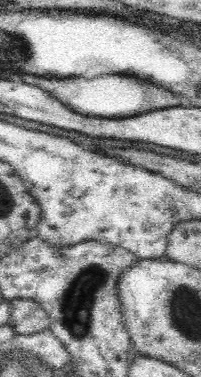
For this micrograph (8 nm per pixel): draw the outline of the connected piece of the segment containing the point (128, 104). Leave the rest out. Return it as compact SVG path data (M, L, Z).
M23 75L21 77L25 83L35 85L57 97L62 105L67 109L89 115L89 117L100 118L128 118L140 116L141 113L149 111L168 109L180 106L178 96L168 89L136 77L125 77L125 75L111 75L111 77L93 77L91 81L85 81L83 77L71 77L71 79L43 79L43 77L33 77L33 75Z

